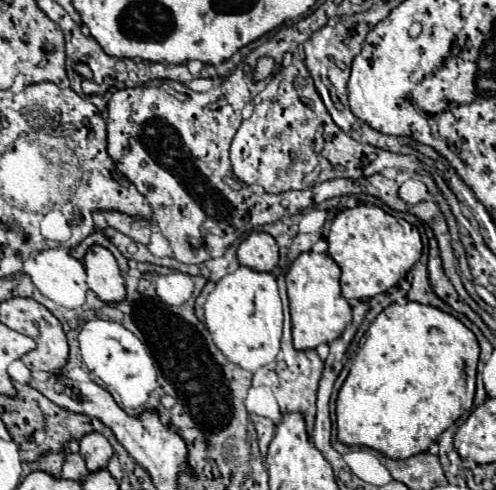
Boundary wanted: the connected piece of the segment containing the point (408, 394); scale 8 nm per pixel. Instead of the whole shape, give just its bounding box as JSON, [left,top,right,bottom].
[336,302,480,460]

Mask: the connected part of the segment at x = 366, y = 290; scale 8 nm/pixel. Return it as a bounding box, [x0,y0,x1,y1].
[326,204,422,298]

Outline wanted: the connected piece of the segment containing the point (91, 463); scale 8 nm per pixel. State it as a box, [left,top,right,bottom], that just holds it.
[80,432,114,472]

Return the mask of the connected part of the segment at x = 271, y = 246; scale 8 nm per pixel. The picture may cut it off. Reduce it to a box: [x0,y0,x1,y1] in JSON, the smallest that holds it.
[238,232,278,272]

